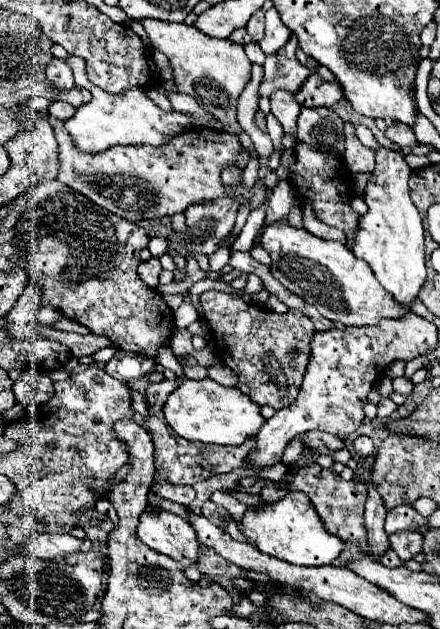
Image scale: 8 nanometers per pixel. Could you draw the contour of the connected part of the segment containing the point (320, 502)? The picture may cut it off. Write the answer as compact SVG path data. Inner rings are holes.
M294 464L288 472L288 490L304 492L312 500L312 504L314 504L316 512L320 514L328 532L332 532L334 536L338 536L344 542L352 542L354 546L360 546L360 550L370 554L368 534L366 534L364 522L362 522L364 502L366 502L366 494L368 494L366 484L342 480L336 472L332 472L330 468L322 468L318 464L310 464L310 466Z

